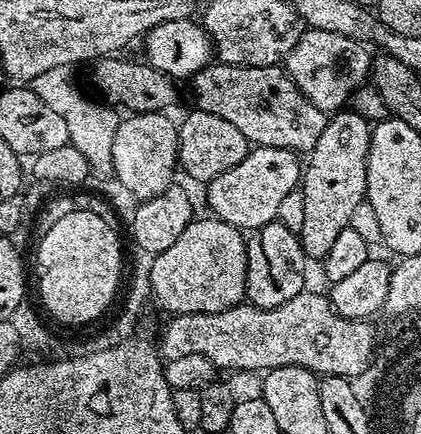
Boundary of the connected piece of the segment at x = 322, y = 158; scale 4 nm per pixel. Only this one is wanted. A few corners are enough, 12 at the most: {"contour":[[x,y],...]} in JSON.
{"contour":[[326,121],[299,183],[306,259],[365,201],[371,123]]}

